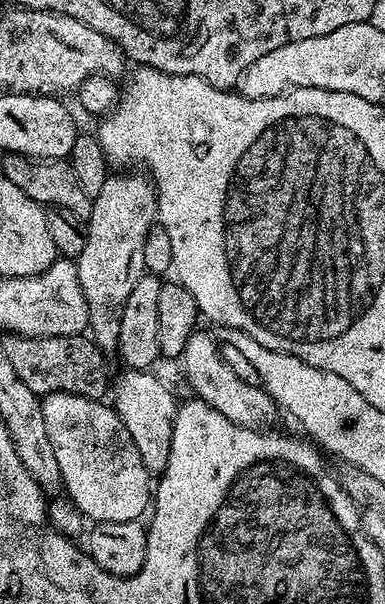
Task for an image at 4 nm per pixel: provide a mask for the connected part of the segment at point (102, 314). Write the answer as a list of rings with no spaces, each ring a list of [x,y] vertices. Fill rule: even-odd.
[[[140,172],[109,173],[102,192],[92,200],[92,211],[86,219],[86,244],[74,261],[82,296],[86,296],[90,337],[104,352],[119,347],[122,308],[126,308],[134,284],[146,273],[142,248],[146,248],[148,229],[157,218],[156,187]]]

